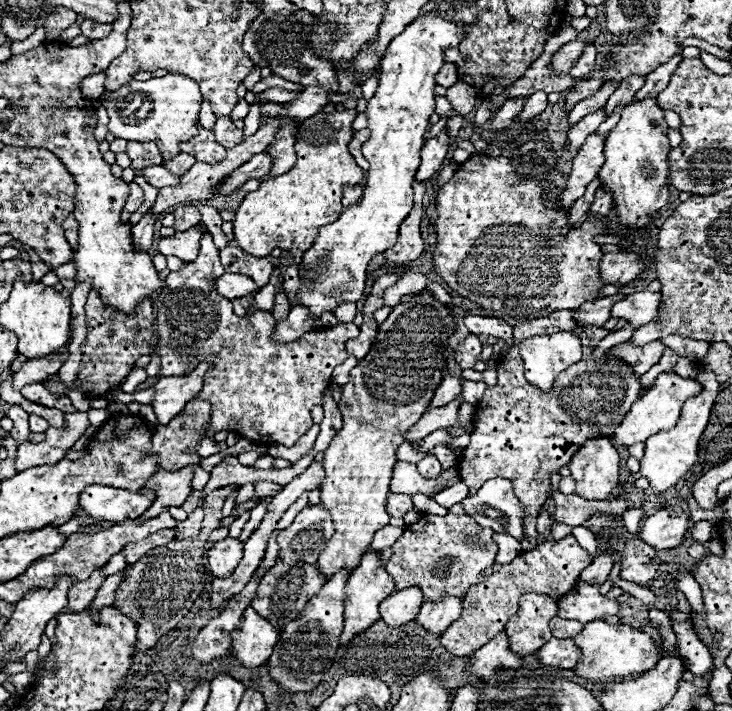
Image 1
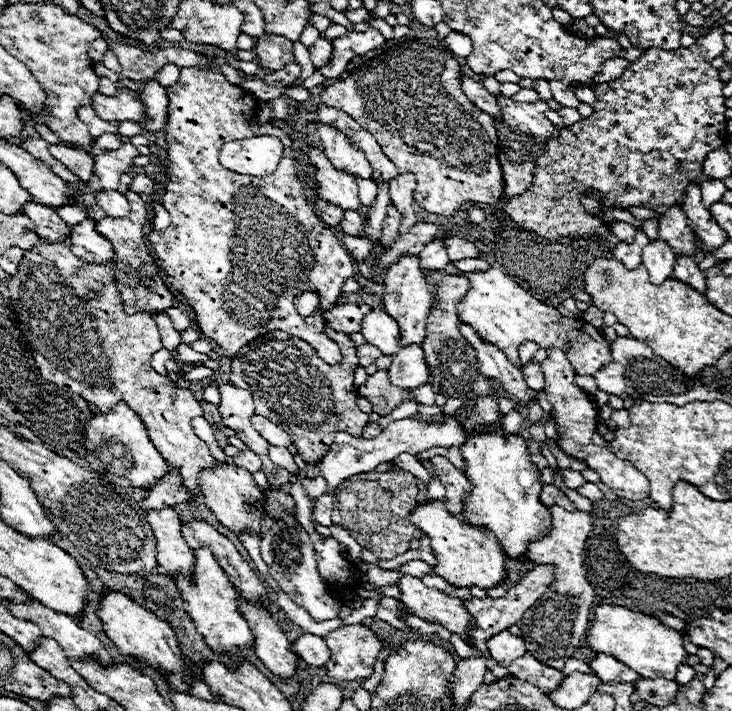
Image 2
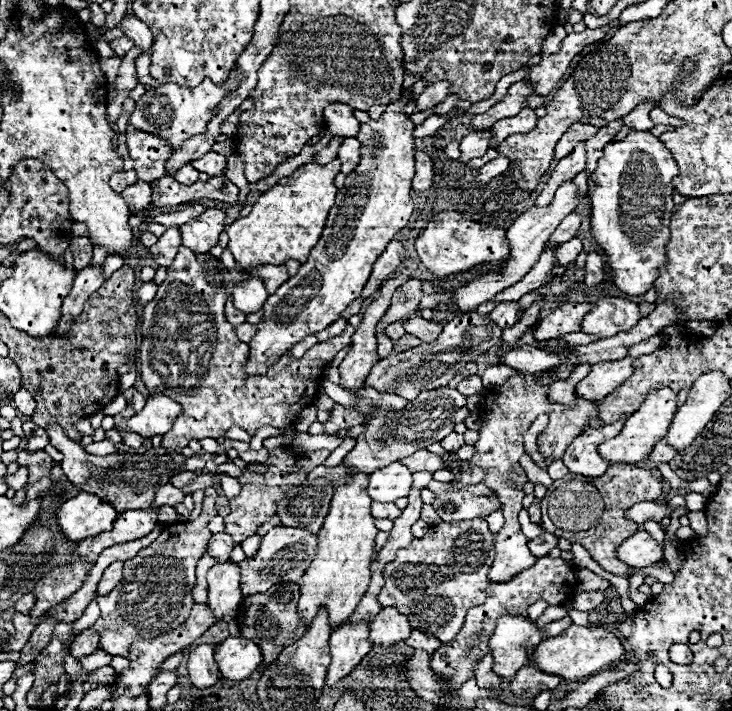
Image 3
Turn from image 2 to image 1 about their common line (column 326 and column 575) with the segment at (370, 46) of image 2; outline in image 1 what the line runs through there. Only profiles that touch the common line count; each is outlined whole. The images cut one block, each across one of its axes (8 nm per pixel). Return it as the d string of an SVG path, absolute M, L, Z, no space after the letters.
M588 44L588 46L584 46L580 60L570 68L568 74L574 76L574 78L584 78L592 72L594 64L596 64L596 48L594 48L594 44Z

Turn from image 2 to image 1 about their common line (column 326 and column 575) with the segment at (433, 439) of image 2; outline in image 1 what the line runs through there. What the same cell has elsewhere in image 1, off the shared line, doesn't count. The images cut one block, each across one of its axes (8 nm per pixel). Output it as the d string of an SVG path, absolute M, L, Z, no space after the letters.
M608 438L586 440L572 456L568 468L576 480L576 494L584 500L614 500L612 490L618 486L618 452Z

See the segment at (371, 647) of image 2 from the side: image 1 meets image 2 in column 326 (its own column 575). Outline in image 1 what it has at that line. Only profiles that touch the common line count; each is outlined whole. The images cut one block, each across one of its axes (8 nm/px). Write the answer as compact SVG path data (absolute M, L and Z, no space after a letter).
M594 620L588 622L582 632L572 636L572 640L576 640L576 646L582 652L582 658L574 666L574 672L576 676L592 682L602 682L604 678L626 678L630 674L638 676L642 672L652 670L660 660L660 650L652 642L652 638L626 624L610 626L604 620Z

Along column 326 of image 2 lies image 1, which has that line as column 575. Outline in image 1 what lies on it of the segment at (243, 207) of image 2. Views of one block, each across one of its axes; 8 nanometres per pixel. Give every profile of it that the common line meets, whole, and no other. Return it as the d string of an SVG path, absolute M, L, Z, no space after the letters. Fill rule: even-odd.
M476 154L460 164L452 180L440 188L436 212L434 270L454 292L478 302L492 316L548 316L554 310L578 310L582 302L600 298L598 292L604 282L600 280L598 262L604 252L592 238L604 234L604 224L586 220L580 228L572 228L566 236L560 236L560 230L568 222L566 212L556 210L554 200L544 200L540 182L522 180L508 158ZM570 332L532 336L526 340L526 348L520 350L520 356L526 364L526 380L544 392L550 392L556 374L580 360L582 346L580 338Z

